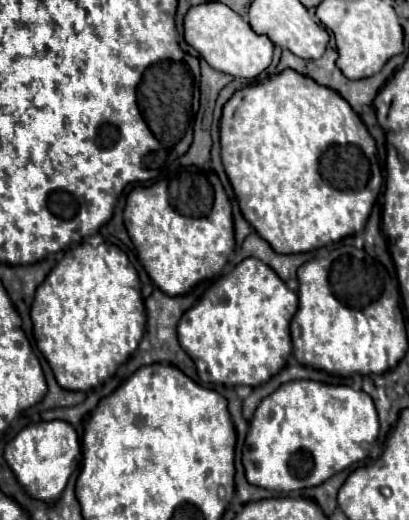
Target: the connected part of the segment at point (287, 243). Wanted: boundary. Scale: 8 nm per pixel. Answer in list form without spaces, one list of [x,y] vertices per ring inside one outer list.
[[[283,70],[277,76],[267,78],[261,84],[249,84],[241,90],[237,90],[227,104],[223,106],[223,118],[221,118],[221,158],[223,158],[223,166],[225,172],[231,180],[231,186],[237,194],[241,212],[245,216],[245,220],[257,230],[257,234],[267,240],[271,244],[271,248],[279,254],[297,254],[297,252],[309,252],[313,248],[321,248],[327,246],[331,242],[337,242],[349,234],[357,234],[363,230],[369,212],[373,208],[373,202],[381,190],[381,174],[379,174],[379,166],[377,166],[377,146],[373,136],[369,134],[369,130],[365,128],[365,124],[361,122],[361,118],[351,110],[351,106],[347,104],[347,100],[343,100],[335,90],[327,88],[327,86],[319,86],[313,78],[307,78],[295,70]]]

